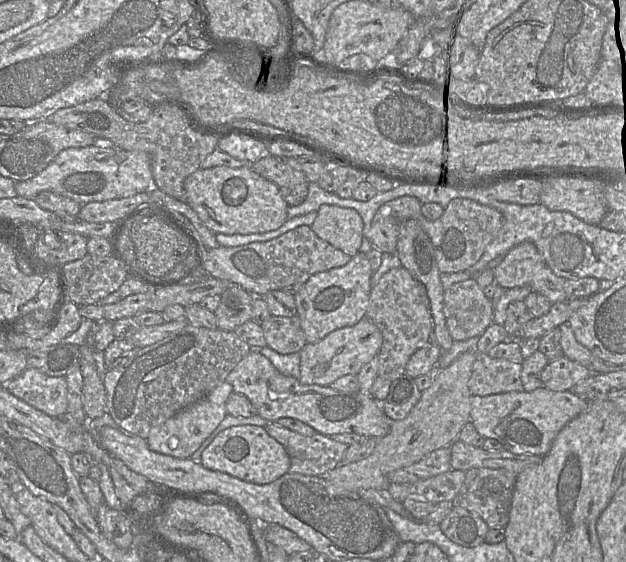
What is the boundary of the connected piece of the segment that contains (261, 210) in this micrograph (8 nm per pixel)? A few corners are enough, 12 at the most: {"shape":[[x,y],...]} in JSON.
{"shape":[[251,166],[198,169],[186,202],[215,234],[280,228],[288,204]]}

